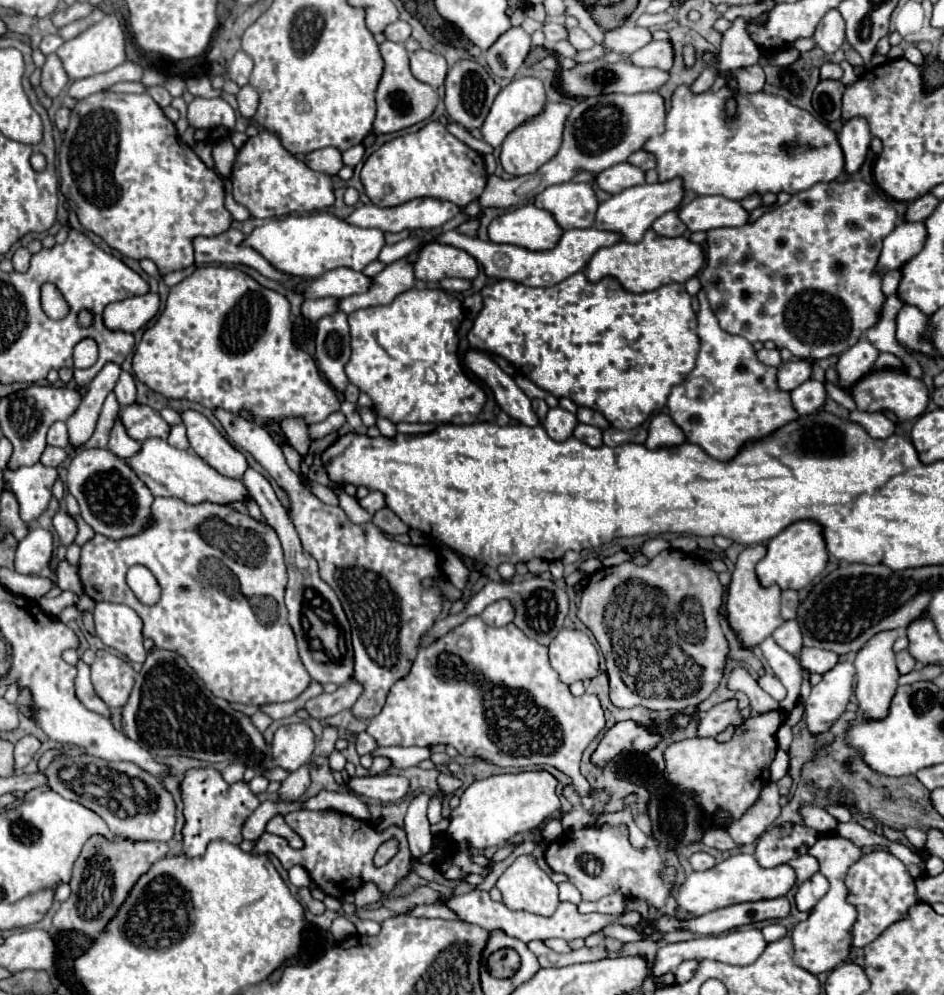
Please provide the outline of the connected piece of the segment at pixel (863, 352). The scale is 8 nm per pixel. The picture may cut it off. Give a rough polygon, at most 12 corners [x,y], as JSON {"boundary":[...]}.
{"boundary":[[857,341],[839,357],[841,385],[861,379],[873,367],[879,349]]}

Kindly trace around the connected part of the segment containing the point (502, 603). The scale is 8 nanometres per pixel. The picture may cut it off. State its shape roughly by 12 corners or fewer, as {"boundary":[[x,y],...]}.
{"boundary":[[499,599],[481,613],[491,627],[503,627],[515,617],[509,599]]}

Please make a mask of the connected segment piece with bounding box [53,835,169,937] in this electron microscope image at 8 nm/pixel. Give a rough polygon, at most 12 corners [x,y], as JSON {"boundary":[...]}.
{"boundary":[[93,835],[75,861],[57,931],[105,933],[159,841]]}

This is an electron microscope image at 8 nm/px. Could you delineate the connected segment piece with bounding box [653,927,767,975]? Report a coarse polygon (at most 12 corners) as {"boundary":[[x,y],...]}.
{"boundary":[[755,927],[671,943],[653,973],[687,959],[749,965],[767,947]]}

